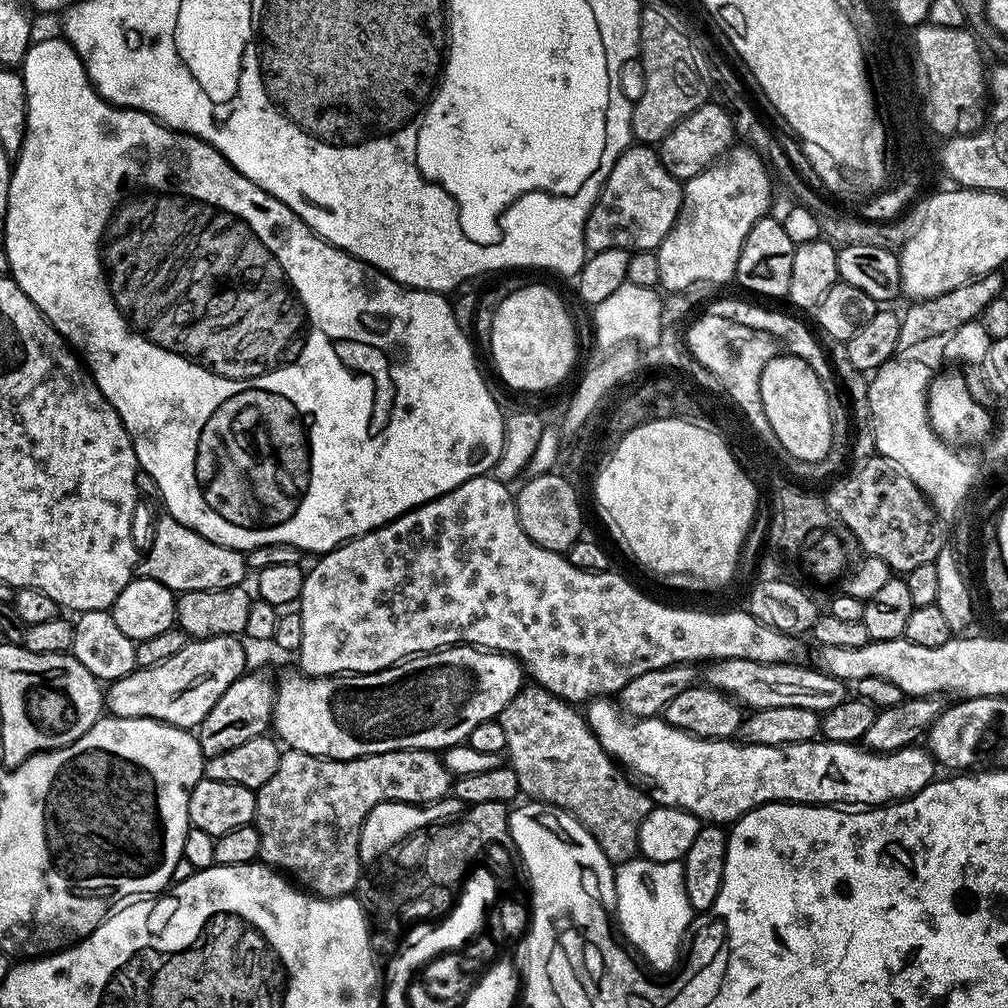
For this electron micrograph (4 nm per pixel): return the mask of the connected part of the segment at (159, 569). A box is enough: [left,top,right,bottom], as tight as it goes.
[138,514,250,593]

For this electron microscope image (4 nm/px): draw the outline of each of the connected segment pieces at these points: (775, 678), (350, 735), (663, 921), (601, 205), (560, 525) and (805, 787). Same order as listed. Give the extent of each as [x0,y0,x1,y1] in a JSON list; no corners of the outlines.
[[707,658,850,714],[271,644,526,760],[614,858,694,974],[584,143,684,253],[514,471,584,553],[586,704,938,826]]

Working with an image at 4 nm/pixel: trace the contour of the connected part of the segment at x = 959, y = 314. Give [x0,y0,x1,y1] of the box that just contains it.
[897,271,1004,354]

